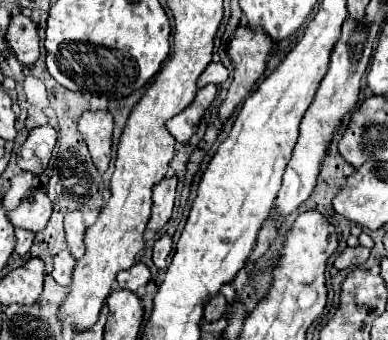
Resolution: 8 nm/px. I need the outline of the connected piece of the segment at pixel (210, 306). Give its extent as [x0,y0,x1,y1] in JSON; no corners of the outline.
[205,295,227,323]

